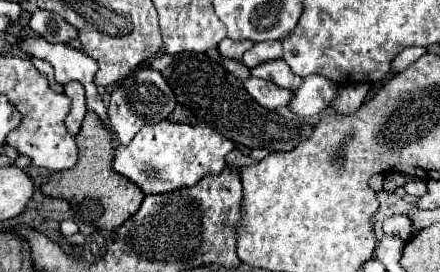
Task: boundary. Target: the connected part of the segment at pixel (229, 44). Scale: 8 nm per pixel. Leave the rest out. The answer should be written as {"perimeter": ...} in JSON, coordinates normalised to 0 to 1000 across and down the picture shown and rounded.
{"perimeter":[[[509,140],[509,147],[495,162],[495,191],[500,191],[505,213],[545,221],[550,199],[555,199],[564,176],[573,176],[573,169],[577,169],[577,154],[568,154],[568,147],[559,147],[559,154],[532,154],[532,147],[523,147],[523,140]]]}

